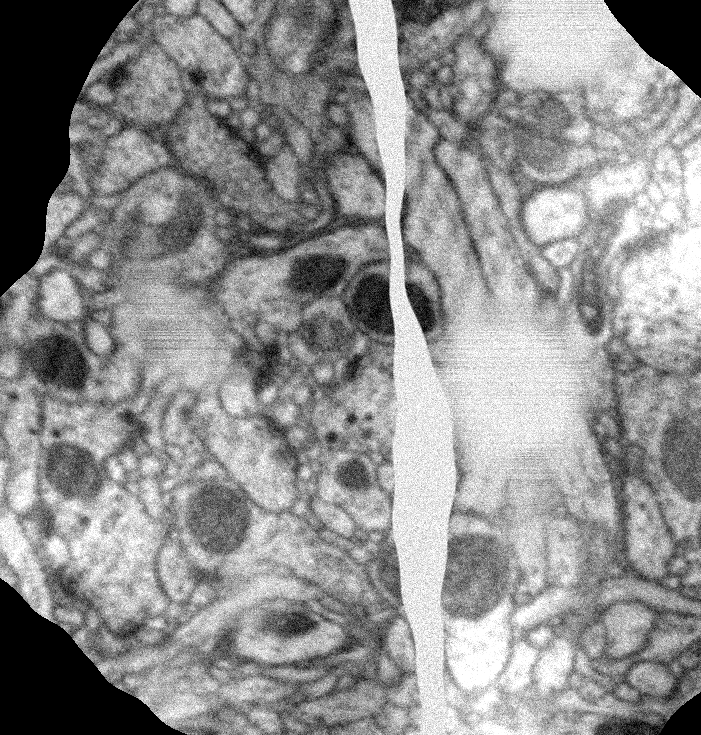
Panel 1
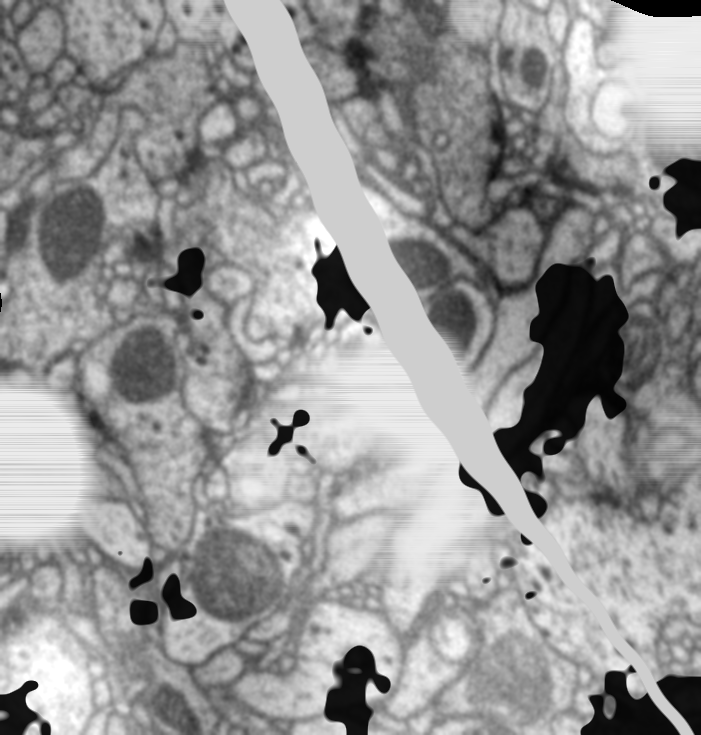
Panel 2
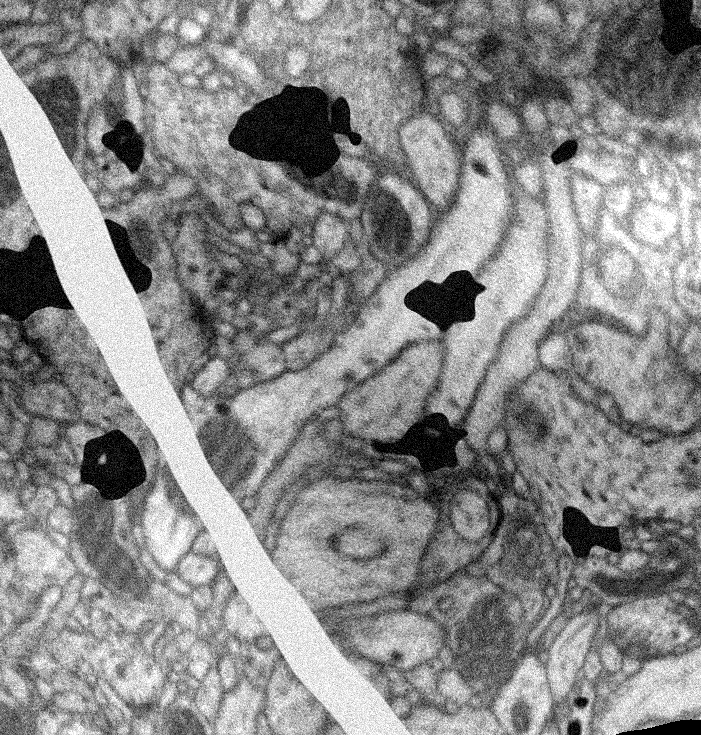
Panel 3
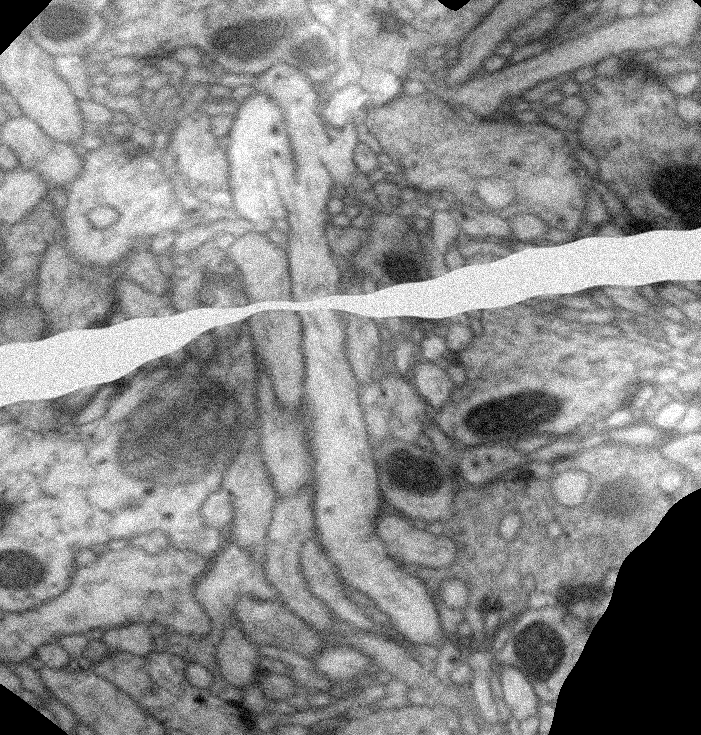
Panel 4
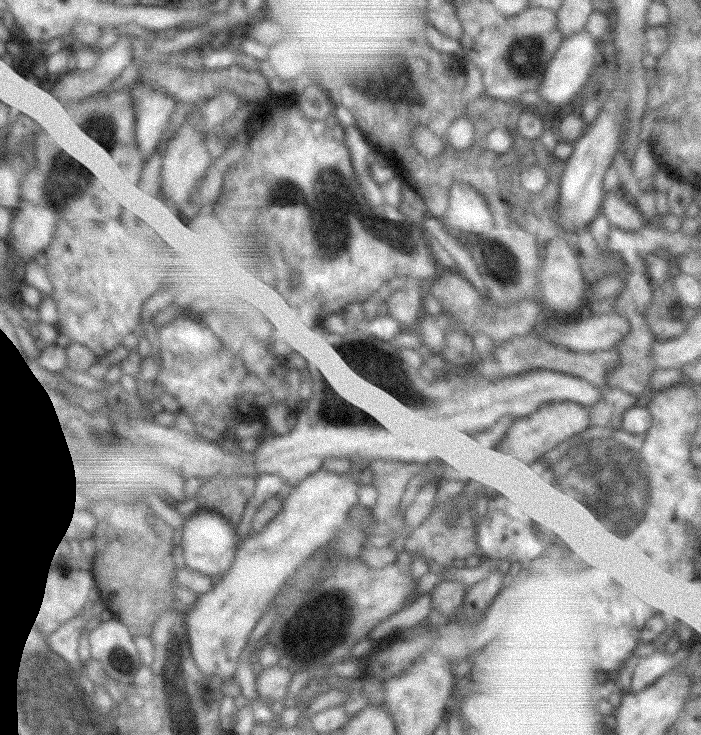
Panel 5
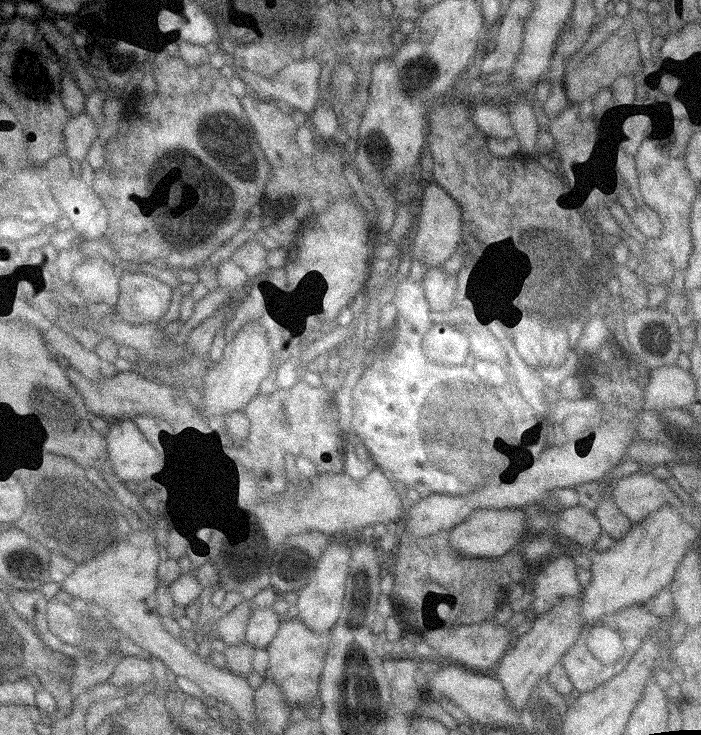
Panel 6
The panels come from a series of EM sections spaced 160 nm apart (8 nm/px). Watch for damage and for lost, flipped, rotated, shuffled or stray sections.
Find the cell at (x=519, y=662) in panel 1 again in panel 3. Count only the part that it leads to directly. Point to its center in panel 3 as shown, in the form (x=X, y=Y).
(x=195, y=571)

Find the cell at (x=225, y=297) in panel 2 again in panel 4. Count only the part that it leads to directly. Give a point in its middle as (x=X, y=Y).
(x=434, y=149)

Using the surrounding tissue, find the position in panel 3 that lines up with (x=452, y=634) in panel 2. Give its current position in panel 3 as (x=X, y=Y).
(x=467, y=510)

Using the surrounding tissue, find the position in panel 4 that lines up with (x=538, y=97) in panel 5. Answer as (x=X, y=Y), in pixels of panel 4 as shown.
(x=510, y=642)

